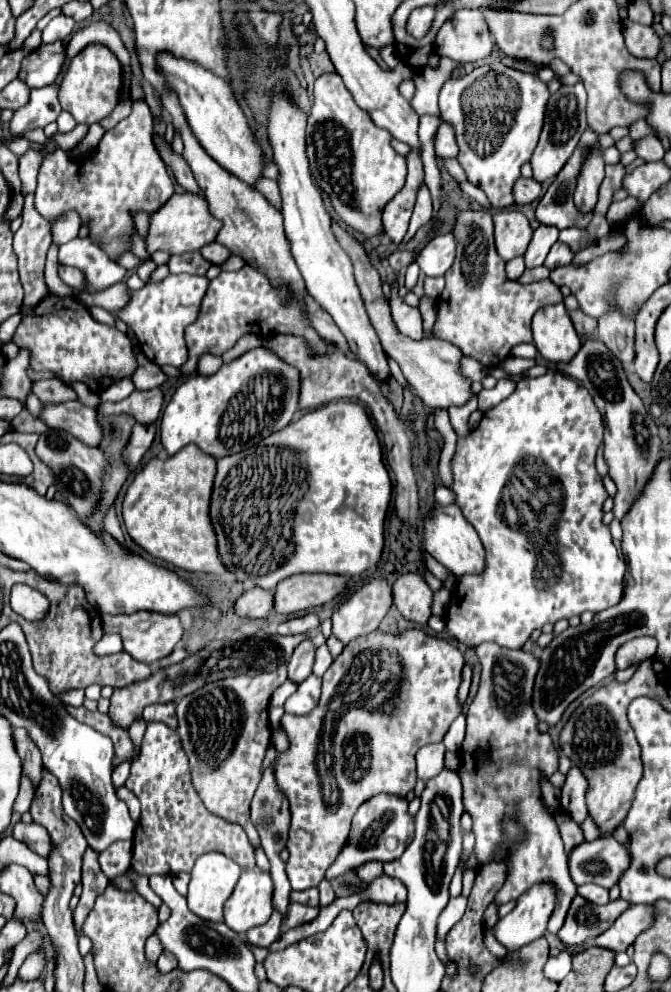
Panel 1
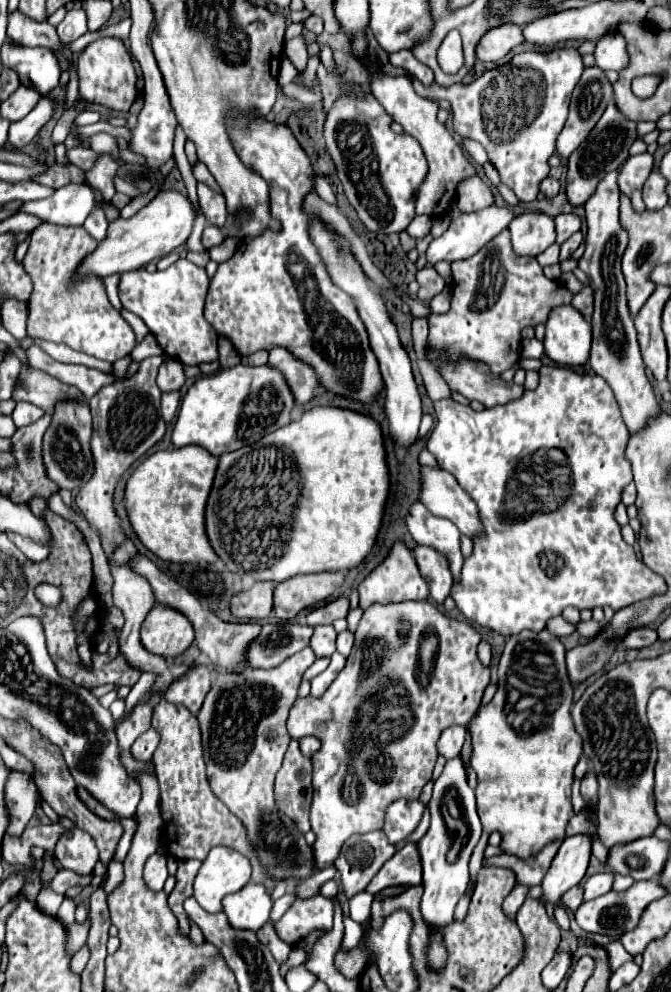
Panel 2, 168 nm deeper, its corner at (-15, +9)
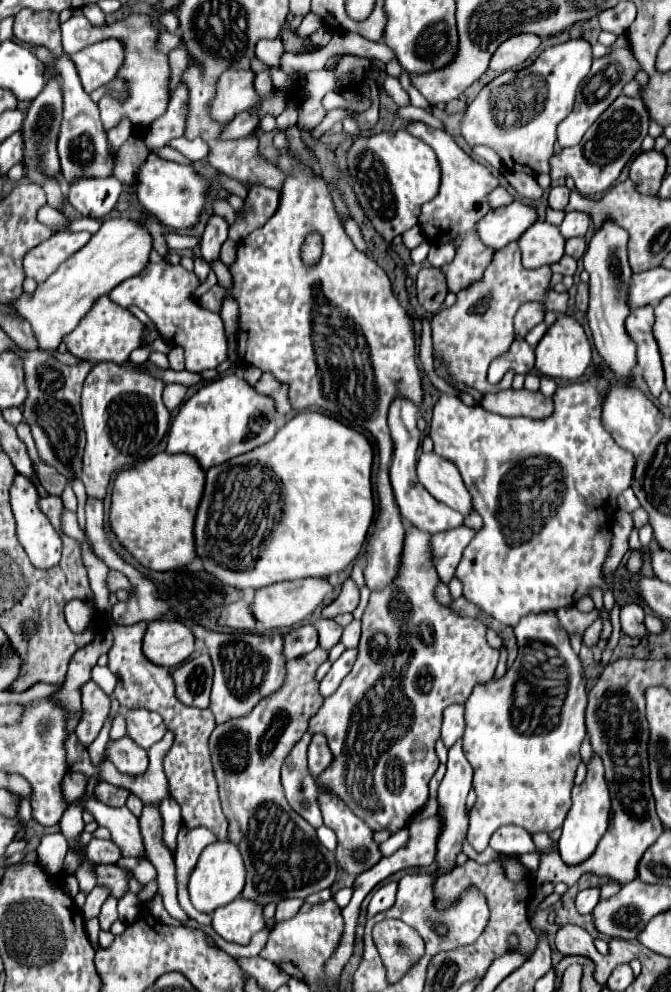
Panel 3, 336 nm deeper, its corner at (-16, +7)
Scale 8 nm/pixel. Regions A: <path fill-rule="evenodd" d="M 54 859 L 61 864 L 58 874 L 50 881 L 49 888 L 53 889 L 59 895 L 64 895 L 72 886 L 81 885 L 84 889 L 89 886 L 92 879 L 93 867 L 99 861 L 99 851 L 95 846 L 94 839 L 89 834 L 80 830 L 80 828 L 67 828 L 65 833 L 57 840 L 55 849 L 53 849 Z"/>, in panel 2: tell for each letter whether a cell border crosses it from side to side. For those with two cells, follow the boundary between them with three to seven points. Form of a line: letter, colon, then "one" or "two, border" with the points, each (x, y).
A: two, border (61, 868), (72, 869), (78, 874), (91, 875)

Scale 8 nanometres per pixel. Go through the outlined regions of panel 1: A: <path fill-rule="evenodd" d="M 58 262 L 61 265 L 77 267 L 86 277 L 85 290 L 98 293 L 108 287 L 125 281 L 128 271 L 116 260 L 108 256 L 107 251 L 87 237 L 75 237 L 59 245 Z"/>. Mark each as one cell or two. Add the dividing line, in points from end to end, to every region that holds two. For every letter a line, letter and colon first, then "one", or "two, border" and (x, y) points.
A: one

